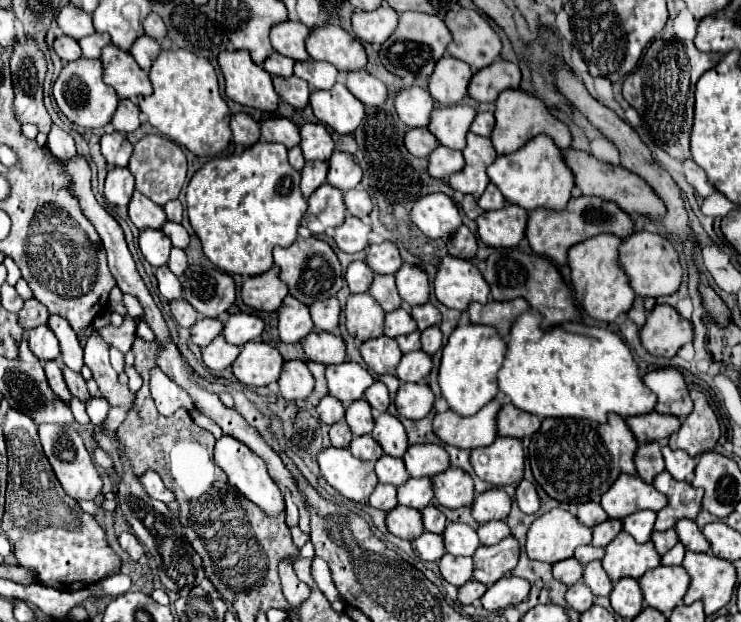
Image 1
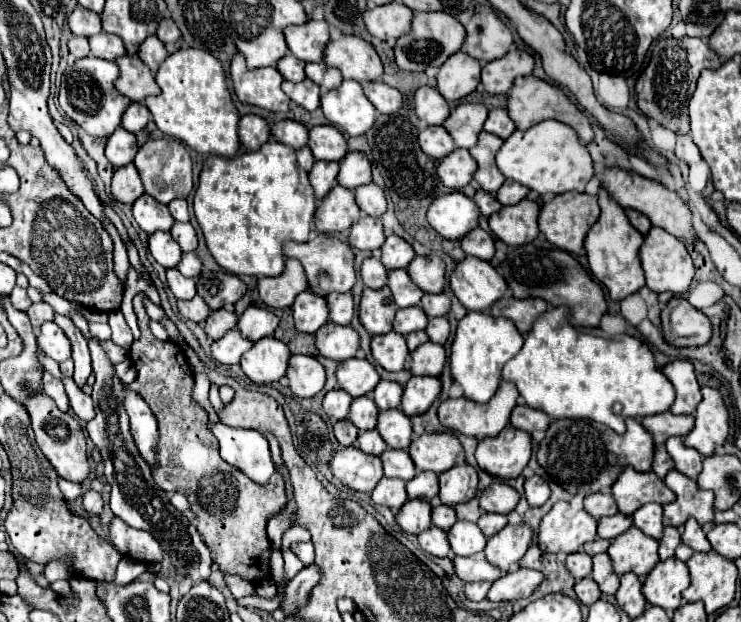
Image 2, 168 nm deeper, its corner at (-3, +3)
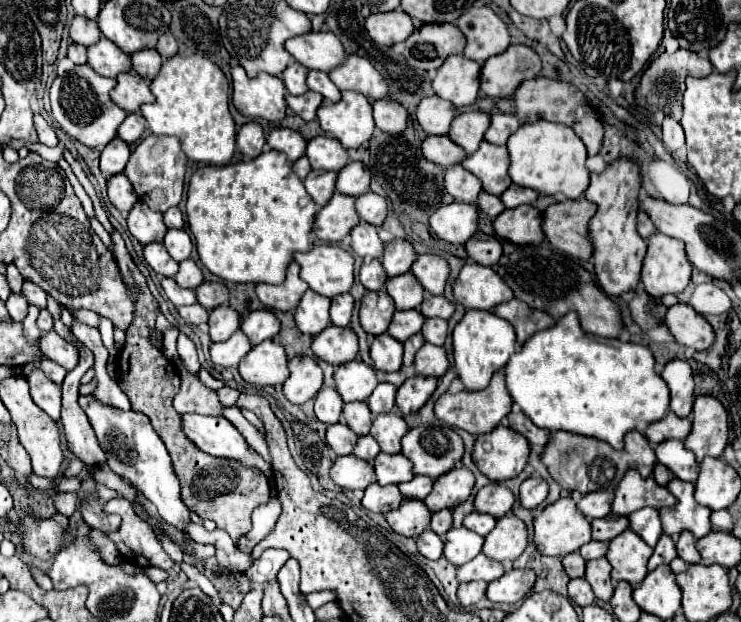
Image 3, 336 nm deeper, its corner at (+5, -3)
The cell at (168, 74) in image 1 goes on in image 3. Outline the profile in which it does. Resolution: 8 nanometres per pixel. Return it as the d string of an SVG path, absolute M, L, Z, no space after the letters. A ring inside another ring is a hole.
M176 54L162 64L150 84L156 102L140 106L140 112L156 136L180 138L182 150L190 160L224 166L230 162L236 148L236 124L228 110L228 88L230 84L222 70L208 58L200 54L182 58Z

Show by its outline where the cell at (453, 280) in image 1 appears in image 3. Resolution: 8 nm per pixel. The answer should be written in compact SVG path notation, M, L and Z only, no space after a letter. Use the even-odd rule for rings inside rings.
M464 264L452 292L458 304L474 310L492 310L496 304L512 300L512 290L488 266Z

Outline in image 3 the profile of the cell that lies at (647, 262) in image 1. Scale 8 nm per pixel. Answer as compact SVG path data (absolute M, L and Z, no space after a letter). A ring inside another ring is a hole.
M660 232L648 240L640 280L652 298L660 300L664 294L680 294L690 282L690 272L692 264L680 240Z

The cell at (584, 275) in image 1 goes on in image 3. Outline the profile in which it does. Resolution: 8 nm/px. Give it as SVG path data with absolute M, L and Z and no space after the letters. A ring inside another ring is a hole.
M616 160L604 168L600 174L590 176L590 186L584 196L596 202L598 210L588 226L588 238L592 242L592 262L600 288L608 296L620 296L624 292L636 290L640 282L640 264L646 252L646 242L636 232L636 196L640 190L640 172L632 160Z

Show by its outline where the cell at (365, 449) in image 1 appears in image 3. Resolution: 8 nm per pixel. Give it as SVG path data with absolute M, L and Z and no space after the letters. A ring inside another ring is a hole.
M360 436L358 438L358 444L354 448L354 454L366 462L372 462L374 456L380 452L380 446L378 442L372 438L372 436Z

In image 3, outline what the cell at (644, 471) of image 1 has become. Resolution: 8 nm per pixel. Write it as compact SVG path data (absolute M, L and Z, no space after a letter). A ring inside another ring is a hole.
M656 464L656 466L654 466L652 476L654 476L654 480L656 480L660 486L666 486L666 484L674 478L674 476L672 476L672 472L670 472L664 464Z

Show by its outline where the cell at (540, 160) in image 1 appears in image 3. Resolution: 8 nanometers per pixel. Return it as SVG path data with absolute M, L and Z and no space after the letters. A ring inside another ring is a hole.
M534 122L534 124L522 124L510 138L508 138L508 154L510 154L510 168L508 174L514 184L532 188L538 194L554 196L562 192L566 198L578 198L580 194L586 192L588 188L588 170L584 166L586 162L586 146L582 140L572 132L572 128L564 124L554 124L554 122Z

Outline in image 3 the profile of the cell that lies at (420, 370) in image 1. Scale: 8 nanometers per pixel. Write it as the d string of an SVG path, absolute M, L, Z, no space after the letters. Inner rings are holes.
M424 344L414 358L414 370L420 376L434 376L440 378L448 370L448 358L444 348L434 344Z

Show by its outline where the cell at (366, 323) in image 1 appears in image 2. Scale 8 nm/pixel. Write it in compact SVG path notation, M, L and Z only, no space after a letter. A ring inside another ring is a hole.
M388 286L380 290L364 288L360 300L360 322L372 334L388 334L392 330L394 314L398 306L392 302L392 292Z

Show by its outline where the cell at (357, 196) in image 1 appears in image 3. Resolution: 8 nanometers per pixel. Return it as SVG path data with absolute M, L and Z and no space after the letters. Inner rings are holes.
M366 192L356 198L356 212L358 212L360 220L374 224L374 226L380 226L386 218L388 206L382 196L378 196L374 192Z

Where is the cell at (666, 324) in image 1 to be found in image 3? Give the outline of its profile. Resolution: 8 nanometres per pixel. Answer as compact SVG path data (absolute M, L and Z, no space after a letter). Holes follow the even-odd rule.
M674 304L668 308L664 324L678 344L694 350L706 350L714 340L712 326L688 304Z

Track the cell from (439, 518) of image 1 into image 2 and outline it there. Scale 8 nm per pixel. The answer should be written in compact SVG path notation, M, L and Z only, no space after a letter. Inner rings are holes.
M438 506L438 508L434 508L432 510L432 522L438 526L438 528L442 528L442 530L450 530L450 526L454 526L454 522L456 522L456 512L454 512L454 508L450 508L450 506Z

